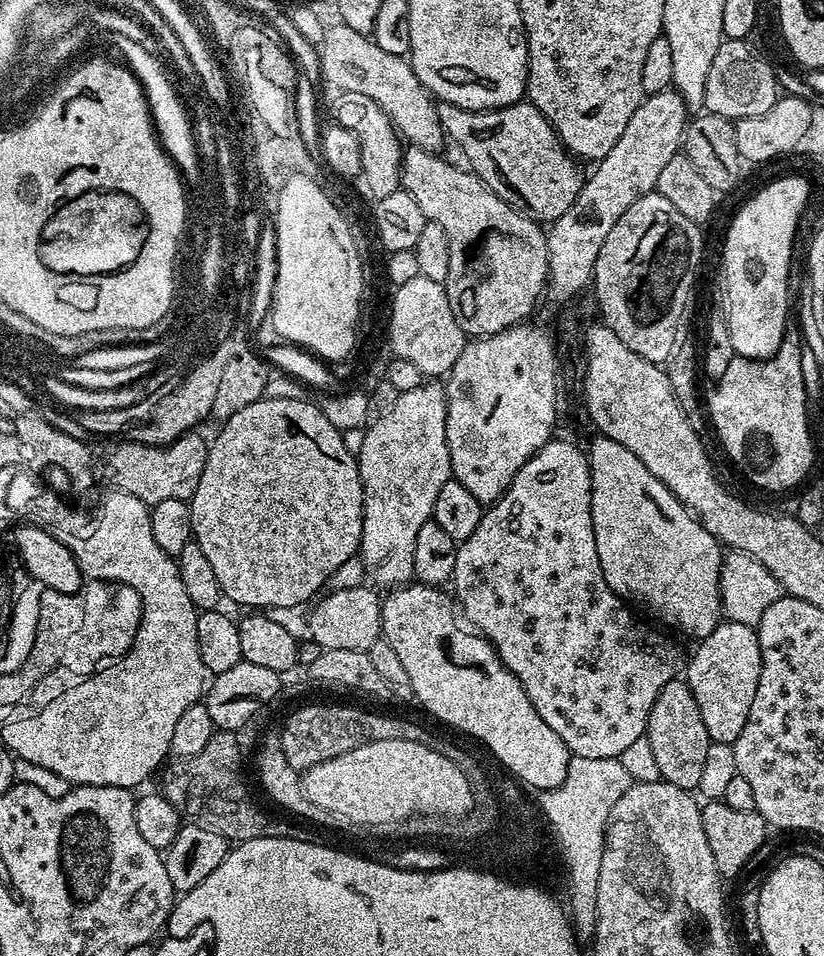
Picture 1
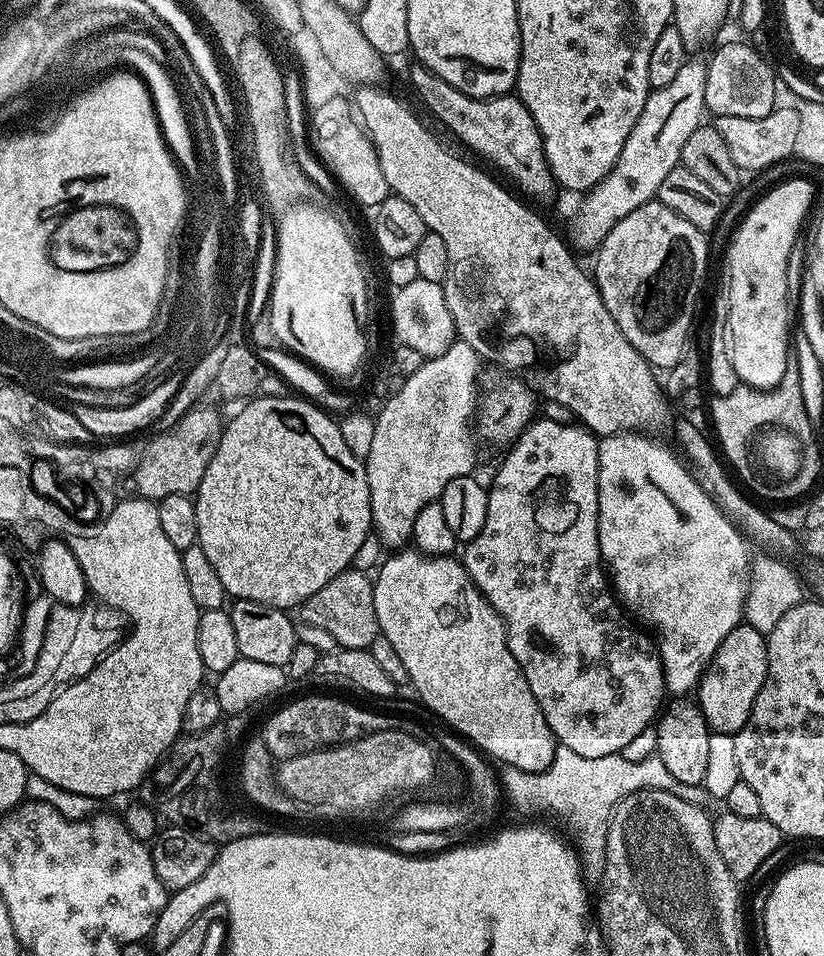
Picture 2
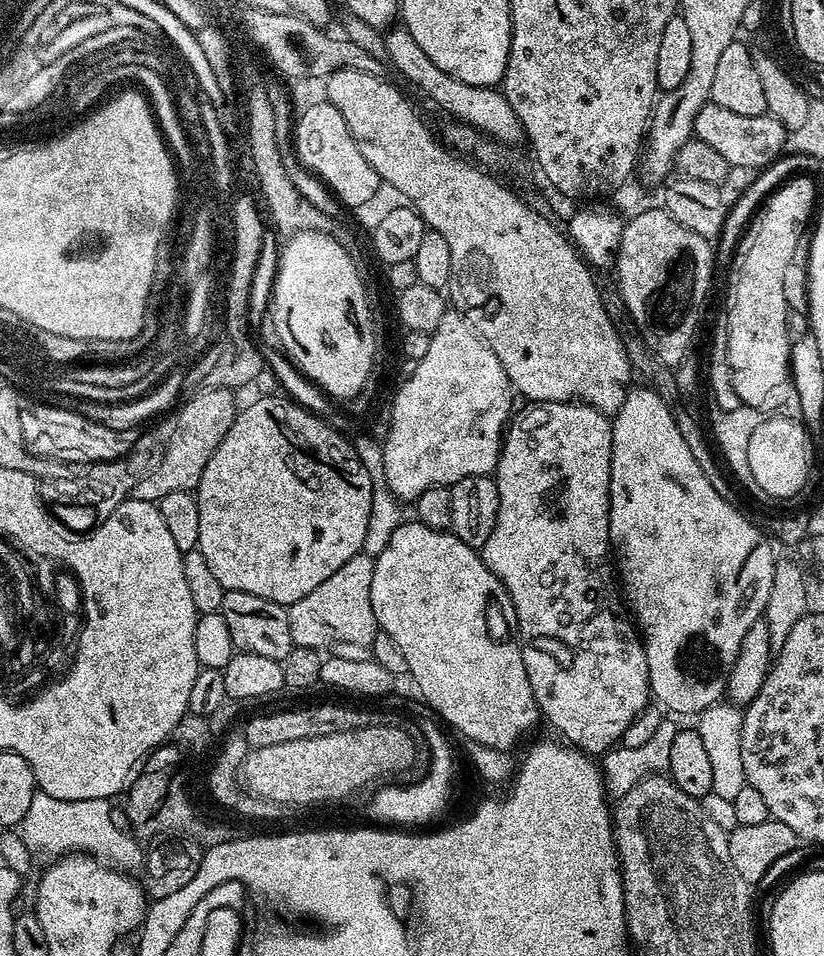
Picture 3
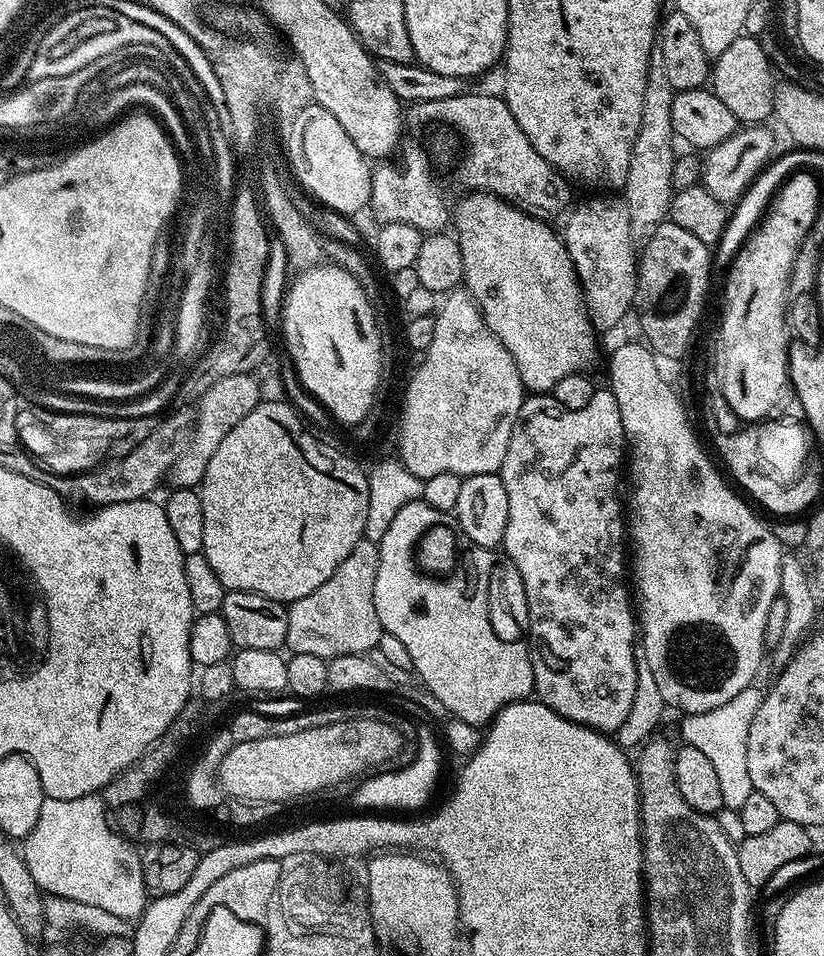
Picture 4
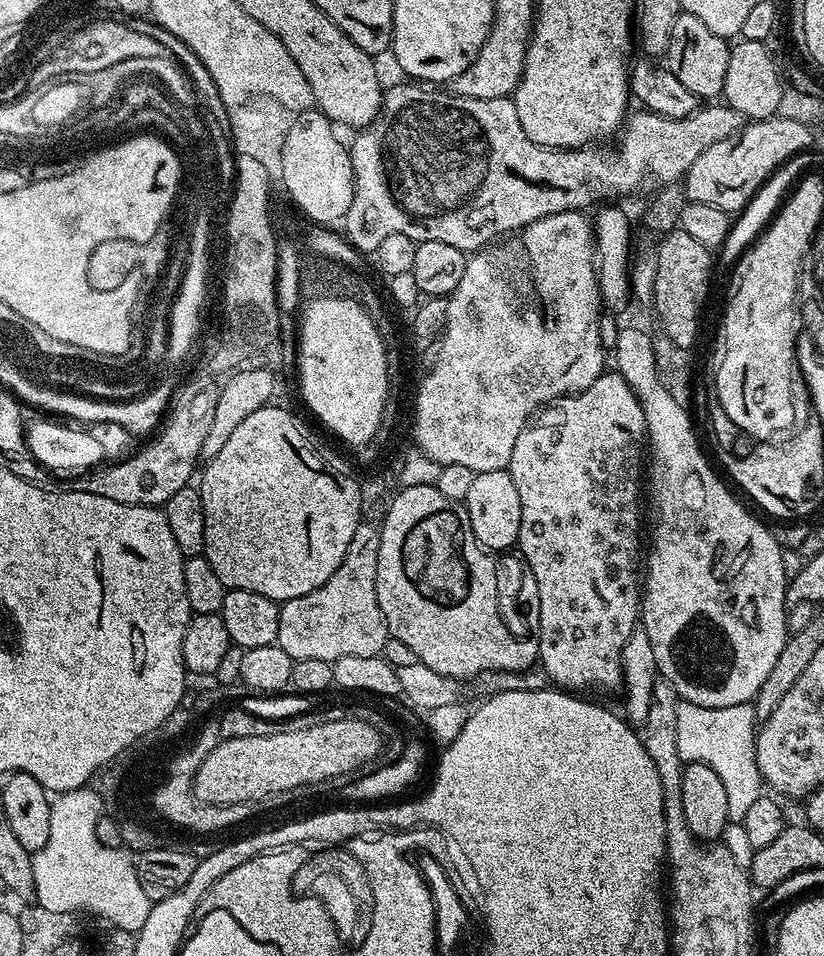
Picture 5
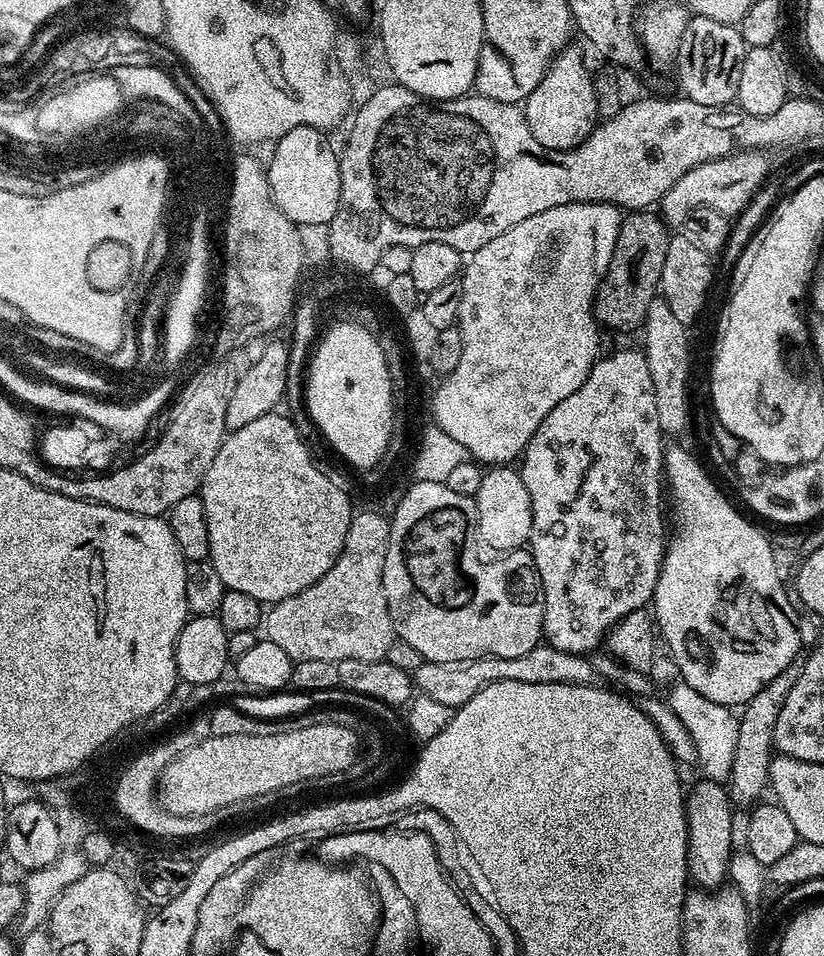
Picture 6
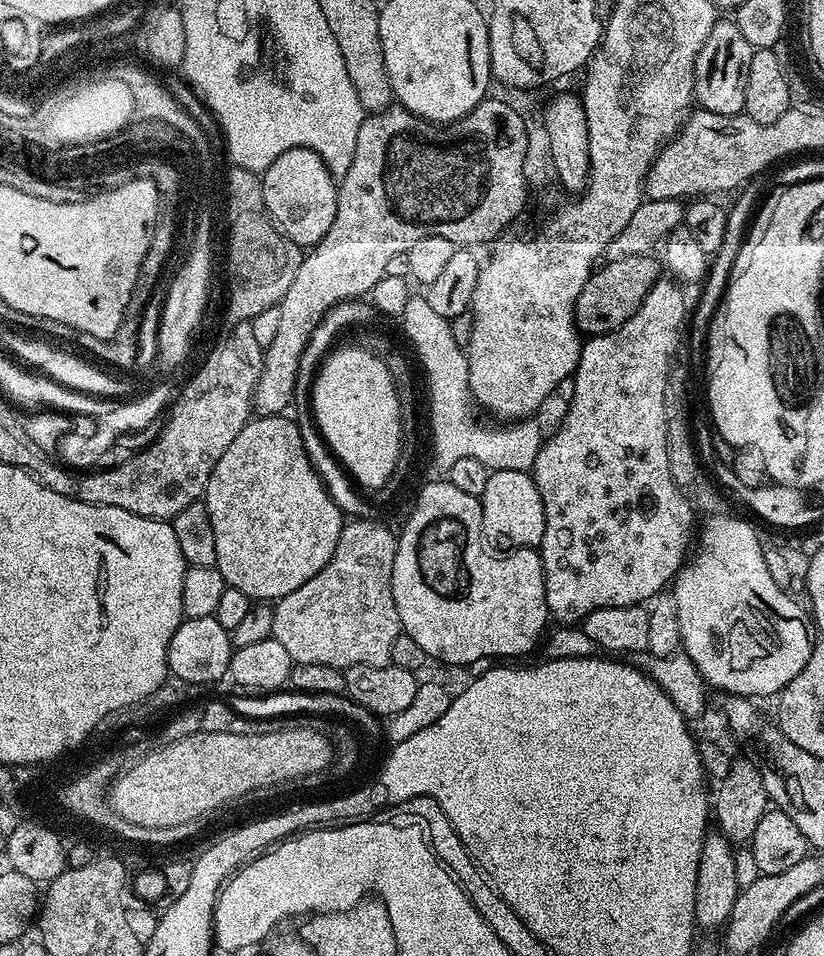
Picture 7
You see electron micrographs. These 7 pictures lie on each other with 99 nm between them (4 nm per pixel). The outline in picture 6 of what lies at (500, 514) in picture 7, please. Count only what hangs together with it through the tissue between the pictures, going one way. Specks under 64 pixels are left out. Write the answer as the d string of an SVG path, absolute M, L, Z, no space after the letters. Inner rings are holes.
M492 466L484 472L482 486L478 486L476 501L476 527L478 536L485 545L489 544L496 552L508 552L522 544L527 545L532 539L532 507L530 494L526 494L526 486L522 482L519 471L512 466Z

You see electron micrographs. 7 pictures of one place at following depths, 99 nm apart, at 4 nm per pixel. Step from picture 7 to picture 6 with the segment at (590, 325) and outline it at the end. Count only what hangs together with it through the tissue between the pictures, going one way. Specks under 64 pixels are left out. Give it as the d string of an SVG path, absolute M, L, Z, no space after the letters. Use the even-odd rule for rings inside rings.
M632 210L620 221L618 238L610 258L610 266L600 277L600 285L592 303L597 325L613 328L616 332L632 332L641 327L646 310L655 299L662 278L662 266L666 266L666 250L670 228L655 211Z

